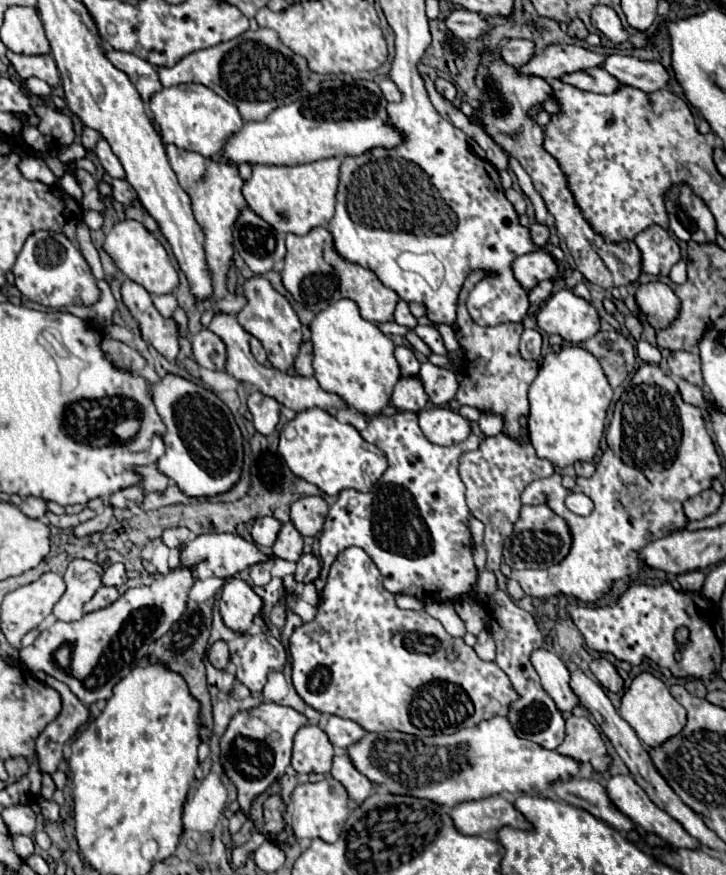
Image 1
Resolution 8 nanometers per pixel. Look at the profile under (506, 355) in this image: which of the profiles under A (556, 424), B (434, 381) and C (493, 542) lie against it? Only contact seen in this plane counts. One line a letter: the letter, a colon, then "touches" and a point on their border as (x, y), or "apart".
A: touches (529, 387)
B: touches (456, 392)
C: touches (514, 438)

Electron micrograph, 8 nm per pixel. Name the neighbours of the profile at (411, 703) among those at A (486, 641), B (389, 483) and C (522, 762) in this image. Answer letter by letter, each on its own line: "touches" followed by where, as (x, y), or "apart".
A: touches (481, 658)
B: touches (371, 560)
C: touches (435, 734)

